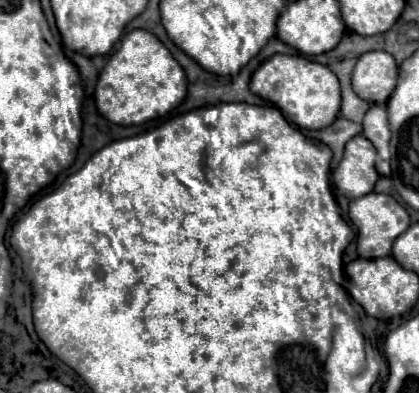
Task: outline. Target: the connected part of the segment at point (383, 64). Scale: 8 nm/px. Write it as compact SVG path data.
M366 52L358 58L352 72L354 92L372 104L384 106L398 80L398 66L388 52Z

